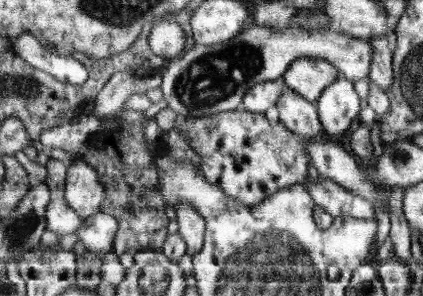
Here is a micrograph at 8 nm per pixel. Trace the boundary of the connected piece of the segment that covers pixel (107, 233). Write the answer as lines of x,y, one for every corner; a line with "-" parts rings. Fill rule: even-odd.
100,212
84,220
84,226
78,230
78,240
86,246
88,252
110,254
116,246
118,232
120,220
116,216

